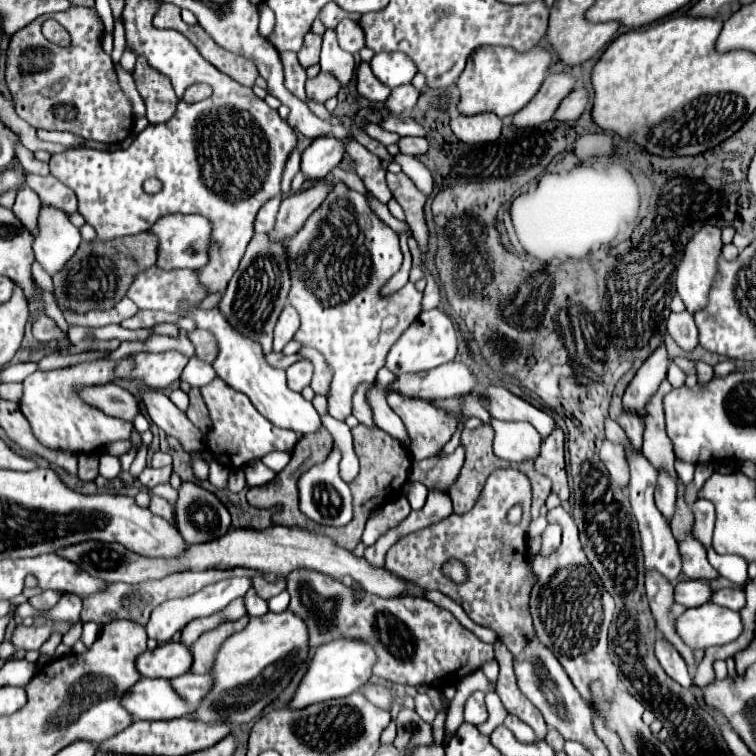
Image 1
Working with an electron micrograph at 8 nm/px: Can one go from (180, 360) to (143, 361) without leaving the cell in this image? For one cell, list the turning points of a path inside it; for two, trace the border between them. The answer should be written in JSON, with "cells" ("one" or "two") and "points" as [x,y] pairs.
{"cells":"one","points":[[162,364]]}

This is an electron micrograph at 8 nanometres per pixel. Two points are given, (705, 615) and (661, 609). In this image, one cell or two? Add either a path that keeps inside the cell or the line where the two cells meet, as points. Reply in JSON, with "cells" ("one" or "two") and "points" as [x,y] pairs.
{"cells":"two","points":[[677,617],[675,621],[676,632],[683,639],[684,644],[692,647],[694,651]]}

